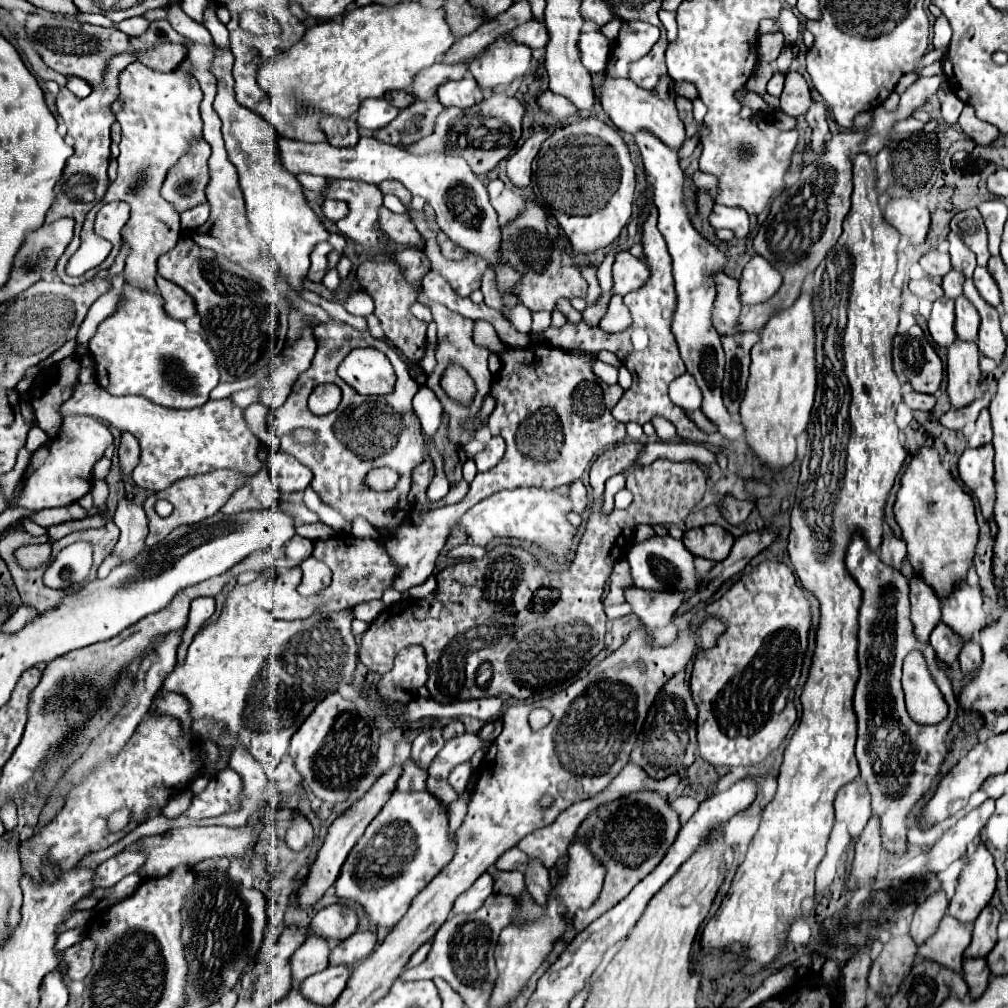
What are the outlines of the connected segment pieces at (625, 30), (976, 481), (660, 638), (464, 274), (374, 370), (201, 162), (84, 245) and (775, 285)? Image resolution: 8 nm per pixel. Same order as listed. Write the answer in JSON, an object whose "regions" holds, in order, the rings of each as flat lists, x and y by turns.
{"regions":[[[643,21,623,23,619,37,613,43,611,61,605,69,609,77,627,77,629,63,641,59,651,51,659,39,659,27]],[[987,443,979,449,965,449,959,457,959,477,975,495,981,505,983,517,993,517,995,505,995,467,993,467,993,445]],[[627,587,625,601,649,633,651,647,669,647,677,641,675,613,683,603,683,593,643,593,643,589]],[[413,211,411,219,417,231,421,233,421,237,425,239,425,253,427,257,431,257,431,267,439,269,443,277,447,277,453,291,461,297,469,297,475,289,479,289,483,273,487,269,493,269,493,265,485,257,475,255,475,253,467,253,467,257,461,261,443,257,439,243,437,243,437,231,429,227,429,223,425,221,425,215,421,211]],[[353,349,341,361,337,374,361,395,387,395,395,387,391,363,375,349]],[[199,141,191,145,189,153,181,157,173,165,173,169,169,169,161,195,179,213,193,209,197,203,205,201,205,185,209,181,209,173,207,173,209,155,211,155,209,143]],[[95,205,87,213,83,229,81,229,81,247,73,253,73,257,69,259,69,263,65,267,67,275,71,275,71,277,79,277,85,271,97,267,111,251,111,243,93,233,93,219,95,219,97,209,99,209,99,205]],[[753,255,741,275,743,303,759,303,773,297,781,285,781,273,761,255]]]}

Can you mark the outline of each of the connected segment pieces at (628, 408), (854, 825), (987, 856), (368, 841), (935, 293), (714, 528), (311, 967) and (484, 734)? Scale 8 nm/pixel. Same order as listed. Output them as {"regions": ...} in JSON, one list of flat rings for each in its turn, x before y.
{"regions":[[[651,205,649,215,643,223,643,253,645,253,645,265,649,267,649,279,645,281,643,287,637,291,631,291,625,295,625,305,631,311,633,325,627,327,625,331,619,333,605,333,599,327,587,327,583,323,565,323,561,329,549,329,537,337,532,337,532,341,550,342,561,345,563,349,579,349,579,351,611,351,615,353,625,365,629,365,637,377,637,381,623,393,621,401,613,407,613,415,621,423,639,423,645,425,649,423,655,415,665,417,677,427,677,435,685,441,691,443,703,443,707,447,717,447,727,451,731,441,723,439,723,435,713,435,713,433,703,433,691,419,689,415,679,409,677,405,671,403,667,389,673,379,677,379,683,373,683,359,679,357,679,349,675,343,675,337,671,333,671,317,675,311,675,287,673,287,673,277,671,277,671,257,667,253,667,245,663,235,657,229,657,209]],[[853,781,851,785,845,785,835,799,835,817,837,821,847,823,851,839,859,839,863,827,867,825,871,817,871,805,869,805,869,793,859,787,859,781]],[[979,843,961,869,955,895,949,903,949,915,957,917,963,923,973,923,983,907,991,901,995,885,997,871,993,865,993,855,983,843]],[[395,791,391,799,385,803,385,807,377,813,377,817,369,823,359,843,351,849,347,861,341,867,339,879,335,881,335,893,343,901,363,905,377,925,391,927,407,913,413,897,421,893,421,889,437,875,437,871,441,871,451,861,453,851,455,843,447,835,447,817,441,813,439,801,427,791,421,793]],[[919,261,913,265,914,267,910,271,910,277,908,287,910,291,919,298,934,302,939,297,944,295,942,289,943,277,937,277,937,275,929,275]],[[705,525,689,529,681,541,693,555,719,563,729,555,735,537,721,525]],[[311,935,301,945,301,949,295,951,291,957,291,971,293,971,293,983,301,983,309,975,323,971,329,965,329,941,323,935]],[[501,719,489,721,489,723,485,723,485,727,479,731,479,737,485,739,485,741,493,741,493,739,499,735,499,729,501,729]]]}

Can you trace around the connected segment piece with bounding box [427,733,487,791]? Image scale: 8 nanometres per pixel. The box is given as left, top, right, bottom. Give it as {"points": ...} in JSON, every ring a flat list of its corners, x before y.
{"points":[[463,733,455,739,445,741,445,747,439,751,439,755,433,759,429,767,429,779,427,779,429,789,437,791,437,783,445,781,457,765,469,761,471,755,481,747,487,747,487,743,483,743,477,737,477,733]]}

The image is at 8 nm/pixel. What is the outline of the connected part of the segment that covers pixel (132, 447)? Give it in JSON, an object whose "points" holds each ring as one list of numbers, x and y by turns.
{"points":[[123,431,121,433,121,443,119,443,119,463,121,463,121,469,125,473,131,473,135,469,135,465,139,463,139,443,137,439]]}

